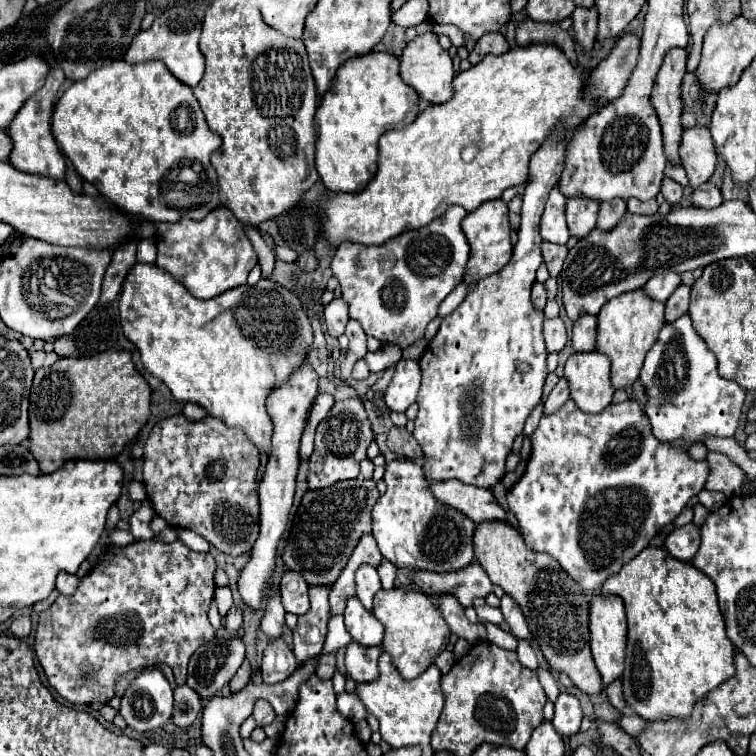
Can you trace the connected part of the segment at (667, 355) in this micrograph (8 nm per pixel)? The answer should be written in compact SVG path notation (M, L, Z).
M688 315L662 327L656 343L646 355L640 379L648 391L646 415L652 423L652 433L660 443L696 443L704 435L734 435L746 391L736 381L718 375L716 357L694 331Z

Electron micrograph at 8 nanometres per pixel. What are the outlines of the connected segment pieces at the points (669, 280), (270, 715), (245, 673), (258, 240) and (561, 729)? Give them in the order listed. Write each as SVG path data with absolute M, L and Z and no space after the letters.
M660 273L644 285L644 291L656 301L668 301L668 297L674 293L678 285L680 285L678 273Z
M258 699L258 701L256 701L256 705L254 705L254 713L252 713L252 715L254 715L258 727L264 727L264 725L272 723L274 717L276 717L272 705L270 705L266 699Z
M246 659L242 665L240 665L240 669L236 671L236 675L232 677L232 681L228 683L228 687L230 687L230 691L232 693L236 693L236 691L240 691L248 681L250 681L250 675L252 675L252 671L250 671L250 661Z
M246 227L246 233L248 233L250 241L254 243L254 247L256 247L256 253L258 253L258 257L260 257L262 277L264 277L264 279L270 279L270 275L272 275L272 271L274 271L274 261L276 261L276 255L274 255L274 251L272 251L272 249L266 245L266 241L260 237L258 229L248 229L248 227Z
M560 693L556 701L556 715L554 715L554 727L562 737L572 737L580 731L582 723L582 709L574 695Z

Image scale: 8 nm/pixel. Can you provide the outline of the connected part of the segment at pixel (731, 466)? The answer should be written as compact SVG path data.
M708 450L708 465L712 469L706 489L708 491L722 491L726 497L740 493L740 487L746 479L746 473L724 453Z

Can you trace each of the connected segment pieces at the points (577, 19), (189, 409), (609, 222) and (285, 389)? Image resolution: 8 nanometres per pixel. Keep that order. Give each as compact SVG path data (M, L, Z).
M576 7L572 13L574 37L582 45L584 53L588 53L596 41L596 7Z
M186 403L186 407L184 407L184 415L186 415L190 421L196 421L196 419L206 417L208 413L206 413L204 407L200 407L200 405L196 405L196 403Z
M612 199L612 201L604 201L600 203L600 213L598 213L598 227L604 231L610 231L618 225L618 221L622 219L622 215L626 213L626 201L620 199Z
M304 361L298 369L292 371L288 383L276 385L266 397L266 411L272 419L274 433L272 433L270 457L268 457L266 469L264 469L262 483L258 487L258 493L260 493L260 535L252 547L252 557L250 557L248 565L244 567L240 581L238 581L240 595L242 595L244 603L250 605L252 609L258 609L262 599L266 599L264 591L270 587L270 577L274 575L276 549L278 549L278 543L286 531L288 513L292 507L294 491L296 491L296 475L298 475L298 465L300 465L300 439L302 439L302 431L304 431L306 421L308 421L308 409L314 403L316 395L318 395L318 375L316 375L314 367L308 361Z

